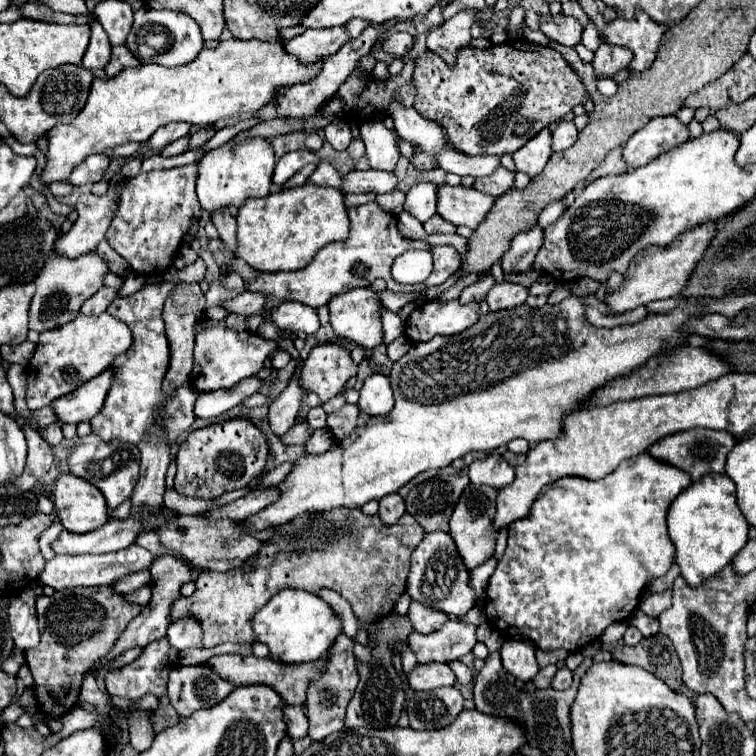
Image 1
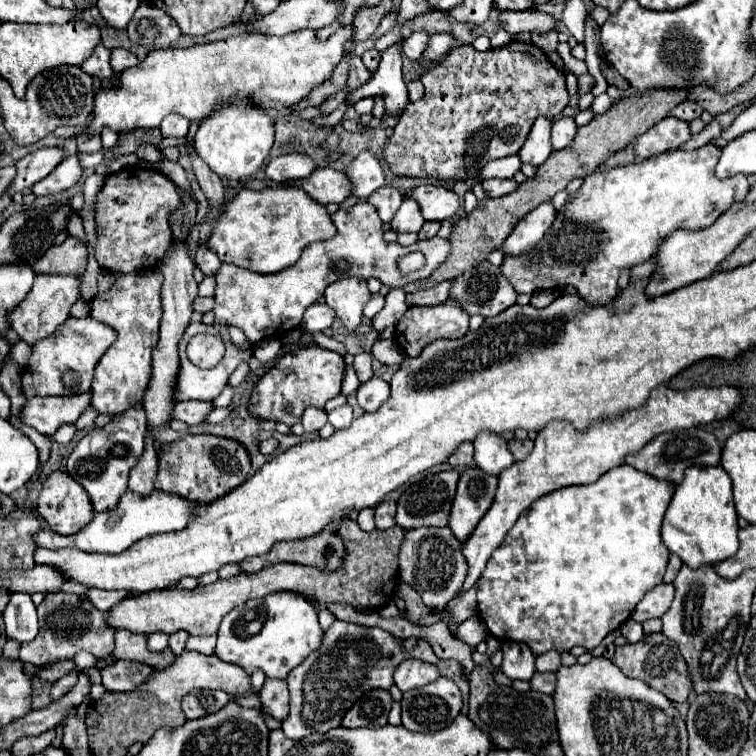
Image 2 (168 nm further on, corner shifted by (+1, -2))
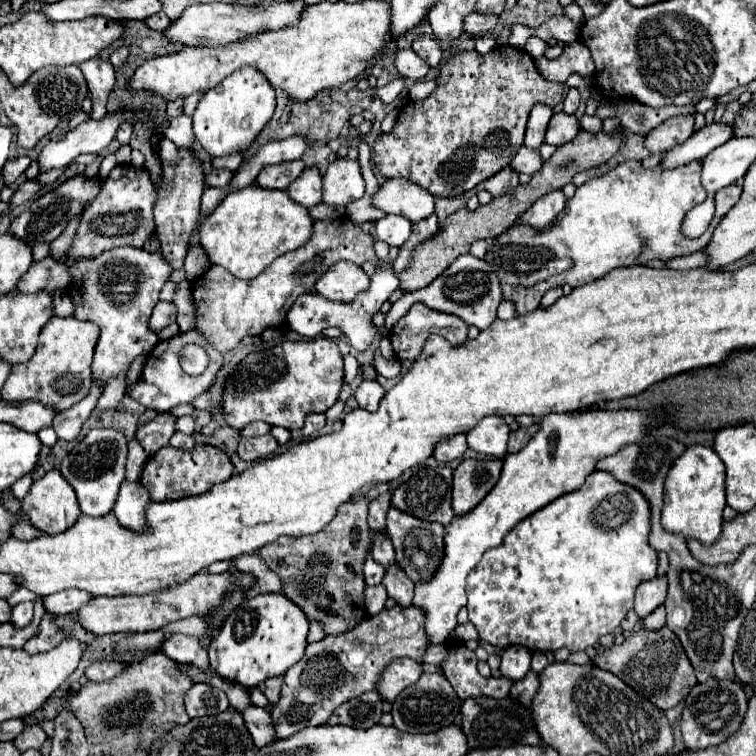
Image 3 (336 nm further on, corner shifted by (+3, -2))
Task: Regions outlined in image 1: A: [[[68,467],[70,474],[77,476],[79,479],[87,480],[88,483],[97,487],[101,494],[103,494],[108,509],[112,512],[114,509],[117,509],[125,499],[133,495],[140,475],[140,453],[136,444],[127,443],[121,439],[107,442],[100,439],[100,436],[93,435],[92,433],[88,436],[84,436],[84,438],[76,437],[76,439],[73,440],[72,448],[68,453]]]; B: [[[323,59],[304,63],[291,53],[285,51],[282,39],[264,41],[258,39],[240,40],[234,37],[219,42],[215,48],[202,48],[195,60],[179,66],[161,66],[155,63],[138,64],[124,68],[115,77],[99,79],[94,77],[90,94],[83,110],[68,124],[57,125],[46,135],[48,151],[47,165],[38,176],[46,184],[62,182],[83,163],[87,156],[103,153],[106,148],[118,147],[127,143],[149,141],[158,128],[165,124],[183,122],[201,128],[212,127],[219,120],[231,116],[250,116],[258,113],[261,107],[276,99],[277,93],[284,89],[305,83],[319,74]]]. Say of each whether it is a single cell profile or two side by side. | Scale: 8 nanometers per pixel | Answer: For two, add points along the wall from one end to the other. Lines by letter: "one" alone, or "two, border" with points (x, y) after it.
A: one
B: one

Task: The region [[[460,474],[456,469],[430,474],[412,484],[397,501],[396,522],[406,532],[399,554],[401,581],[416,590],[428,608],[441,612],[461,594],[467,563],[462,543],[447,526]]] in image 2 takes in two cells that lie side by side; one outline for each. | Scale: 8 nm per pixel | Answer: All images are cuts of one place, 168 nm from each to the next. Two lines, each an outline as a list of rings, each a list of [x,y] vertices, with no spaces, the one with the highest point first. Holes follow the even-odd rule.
[[[456,469],[430,474],[420,482],[412,484],[401,494],[397,501],[396,522],[405,530],[415,530],[422,527],[446,527],[456,495],[460,474]]]
[[[422,527],[407,530],[399,554],[399,575],[401,581],[416,590],[428,608],[441,612],[449,602],[461,594],[465,586],[467,563],[462,552],[462,543],[446,527]]]

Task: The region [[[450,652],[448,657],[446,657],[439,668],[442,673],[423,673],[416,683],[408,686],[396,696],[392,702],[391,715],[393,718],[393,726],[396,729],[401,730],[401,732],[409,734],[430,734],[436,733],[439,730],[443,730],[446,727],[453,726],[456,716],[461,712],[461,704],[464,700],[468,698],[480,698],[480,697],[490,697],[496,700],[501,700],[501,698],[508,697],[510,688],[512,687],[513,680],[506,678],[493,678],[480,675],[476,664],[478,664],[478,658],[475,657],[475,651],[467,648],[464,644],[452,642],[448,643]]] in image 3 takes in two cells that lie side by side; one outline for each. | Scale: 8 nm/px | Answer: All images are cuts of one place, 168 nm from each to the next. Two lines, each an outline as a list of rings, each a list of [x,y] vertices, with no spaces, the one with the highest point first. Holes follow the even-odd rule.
[[[448,643],[450,652],[439,668],[450,681],[462,701],[468,698],[490,697],[496,700],[508,697],[513,680],[480,675],[476,664],[475,651],[464,644]]]
[[[423,673],[416,683],[408,686],[392,702],[393,726],[409,734],[430,734],[453,726],[461,712],[460,699],[450,681],[443,673]]]

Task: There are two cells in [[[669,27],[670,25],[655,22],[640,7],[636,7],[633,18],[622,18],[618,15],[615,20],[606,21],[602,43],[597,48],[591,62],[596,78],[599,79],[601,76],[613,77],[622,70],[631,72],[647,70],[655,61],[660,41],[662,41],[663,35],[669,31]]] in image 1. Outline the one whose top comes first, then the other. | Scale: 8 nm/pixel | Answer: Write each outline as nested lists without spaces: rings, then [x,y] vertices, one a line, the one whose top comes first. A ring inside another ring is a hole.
[[[636,7],[633,18],[618,15],[615,20],[606,21],[602,43],[627,48],[633,56],[628,70],[643,72],[655,61],[660,41],[669,27],[655,22],[642,8]]]
[[[601,43],[591,62],[596,78],[601,76],[613,77],[617,72],[628,70],[633,59],[627,48]]]

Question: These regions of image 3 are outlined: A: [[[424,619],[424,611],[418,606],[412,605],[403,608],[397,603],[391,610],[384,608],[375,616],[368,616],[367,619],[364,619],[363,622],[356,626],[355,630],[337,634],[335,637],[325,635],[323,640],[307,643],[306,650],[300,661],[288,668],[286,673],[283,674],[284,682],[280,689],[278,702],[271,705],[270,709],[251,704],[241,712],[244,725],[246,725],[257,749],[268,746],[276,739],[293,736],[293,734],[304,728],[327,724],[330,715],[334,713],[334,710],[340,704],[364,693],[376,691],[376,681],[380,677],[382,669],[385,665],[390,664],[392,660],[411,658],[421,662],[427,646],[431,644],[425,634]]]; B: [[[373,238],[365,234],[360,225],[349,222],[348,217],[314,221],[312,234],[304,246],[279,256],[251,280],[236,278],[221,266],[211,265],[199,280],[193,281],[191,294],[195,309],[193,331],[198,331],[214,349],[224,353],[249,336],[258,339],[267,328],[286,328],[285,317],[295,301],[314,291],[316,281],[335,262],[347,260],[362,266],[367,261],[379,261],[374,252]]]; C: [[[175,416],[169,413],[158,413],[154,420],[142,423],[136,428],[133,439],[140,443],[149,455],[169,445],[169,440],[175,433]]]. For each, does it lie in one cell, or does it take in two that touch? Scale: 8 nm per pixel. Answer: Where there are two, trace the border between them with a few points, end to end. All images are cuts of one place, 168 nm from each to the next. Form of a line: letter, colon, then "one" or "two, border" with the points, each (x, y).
A: two, border (269, 709), (268, 713), (271, 718), (272, 730), (277, 738)
B: one
C: one

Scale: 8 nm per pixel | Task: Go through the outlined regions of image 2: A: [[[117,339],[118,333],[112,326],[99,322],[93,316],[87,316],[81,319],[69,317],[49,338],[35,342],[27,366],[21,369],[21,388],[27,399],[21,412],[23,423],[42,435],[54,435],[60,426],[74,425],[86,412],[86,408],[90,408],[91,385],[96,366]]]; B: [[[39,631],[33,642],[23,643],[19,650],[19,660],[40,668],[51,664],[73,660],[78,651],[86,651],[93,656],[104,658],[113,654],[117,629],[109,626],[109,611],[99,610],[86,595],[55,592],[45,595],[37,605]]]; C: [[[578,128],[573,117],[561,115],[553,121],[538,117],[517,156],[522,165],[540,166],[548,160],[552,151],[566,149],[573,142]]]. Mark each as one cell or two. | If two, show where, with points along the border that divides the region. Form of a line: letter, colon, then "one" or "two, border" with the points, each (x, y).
A: two, border (90, 391), (60, 396), (32, 396), (27, 399)
B: one
C: two, border (553, 121), (550, 129), (550, 144), (553, 150)

